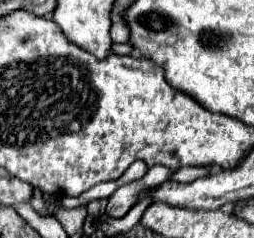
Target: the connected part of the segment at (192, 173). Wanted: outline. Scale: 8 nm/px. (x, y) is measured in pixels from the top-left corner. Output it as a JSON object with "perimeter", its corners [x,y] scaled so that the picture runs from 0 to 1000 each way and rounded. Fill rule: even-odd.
{"perimeter":[[[705,702],[681,727],[681,752],[689,761],[768,761],[791,735],[823,735],[823,718],[831,718],[831,702]]]}

